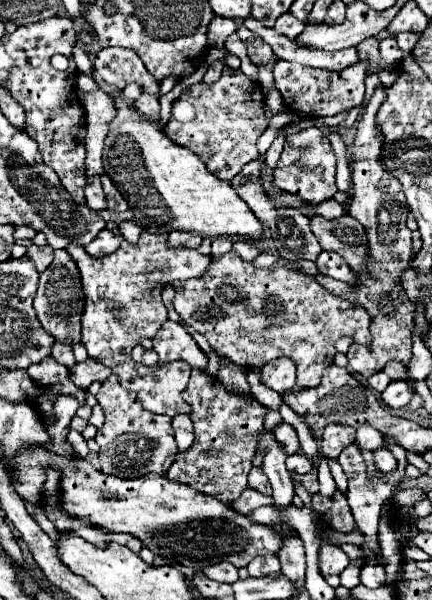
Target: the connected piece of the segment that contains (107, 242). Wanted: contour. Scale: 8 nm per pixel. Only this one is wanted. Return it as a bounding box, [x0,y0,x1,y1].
[87,229,123,257]

